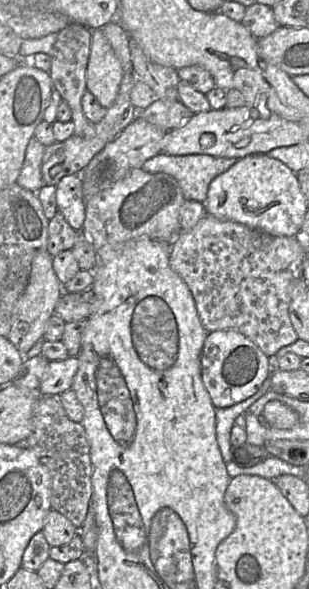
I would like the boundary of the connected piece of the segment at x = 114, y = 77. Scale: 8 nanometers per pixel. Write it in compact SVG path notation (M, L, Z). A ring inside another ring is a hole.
M101 29L92 30L86 72L86 89L98 103L108 109L114 103L124 70Z

